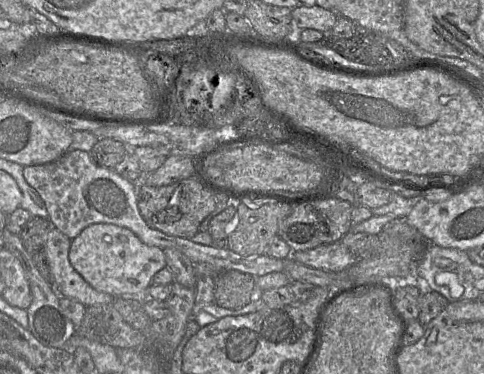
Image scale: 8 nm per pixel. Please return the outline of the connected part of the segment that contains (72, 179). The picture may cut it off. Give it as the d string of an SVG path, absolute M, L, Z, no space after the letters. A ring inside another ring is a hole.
M69 150L54 162L44 165L26 166L23 168L23 176L27 183L35 189L45 203L48 211L48 220L52 227L58 229L70 240L76 238L83 229L92 224L108 223L131 230L143 243L148 246L158 247L162 250L174 248L182 252L193 263L208 263L218 269L218 273L228 270L237 270L255 277L263 276L271 272L282 272L284 261L268 255L242 257L227 247L217 248L205 246L177 236L166 235L159 230L150 228L142 218L136 198L136 184L122 178L113 169L108 169L97 165L89 152L81 150Z

